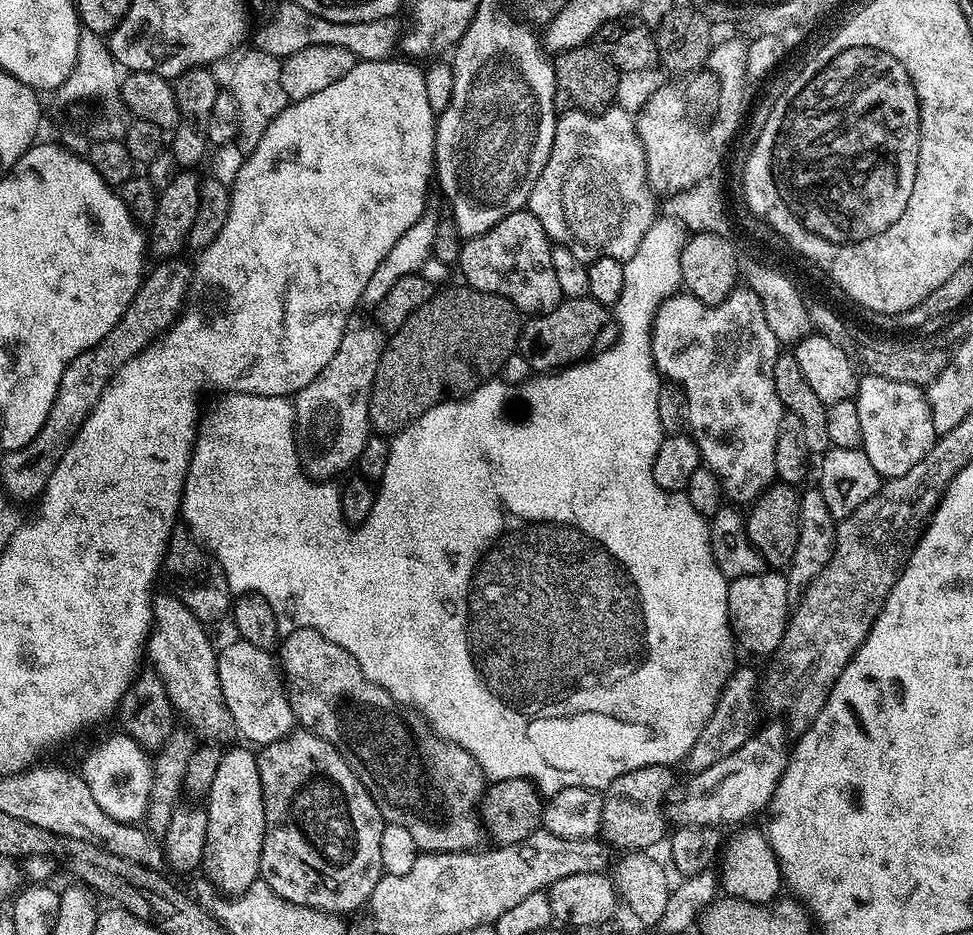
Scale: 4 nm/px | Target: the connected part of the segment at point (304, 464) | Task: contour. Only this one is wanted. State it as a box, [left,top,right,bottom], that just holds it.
[294,326,386,482]

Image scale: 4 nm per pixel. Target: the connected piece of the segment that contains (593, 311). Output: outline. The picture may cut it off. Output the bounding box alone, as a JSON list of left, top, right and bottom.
[518,296,618,374]

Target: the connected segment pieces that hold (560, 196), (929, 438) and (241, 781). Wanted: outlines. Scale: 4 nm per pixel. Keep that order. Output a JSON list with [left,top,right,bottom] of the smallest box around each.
[[526,106,658,262],[855,374,938,478],[202,748,264,898]]

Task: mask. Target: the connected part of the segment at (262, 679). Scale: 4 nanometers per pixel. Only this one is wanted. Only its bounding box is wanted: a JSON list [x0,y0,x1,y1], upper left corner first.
[216,642,294,746]

